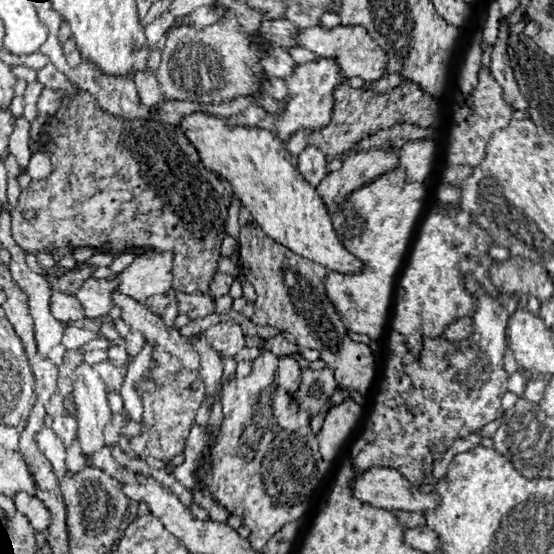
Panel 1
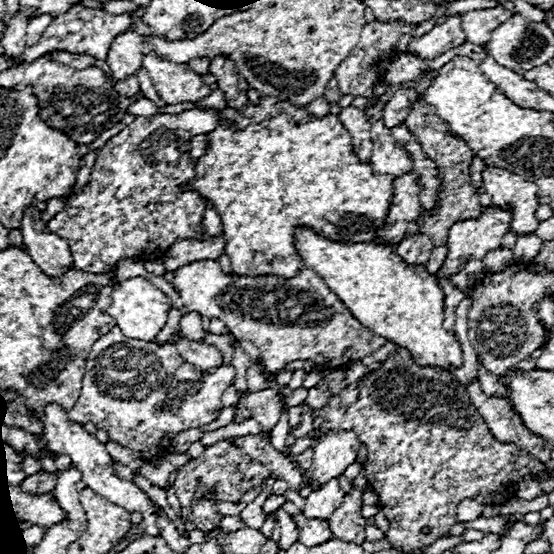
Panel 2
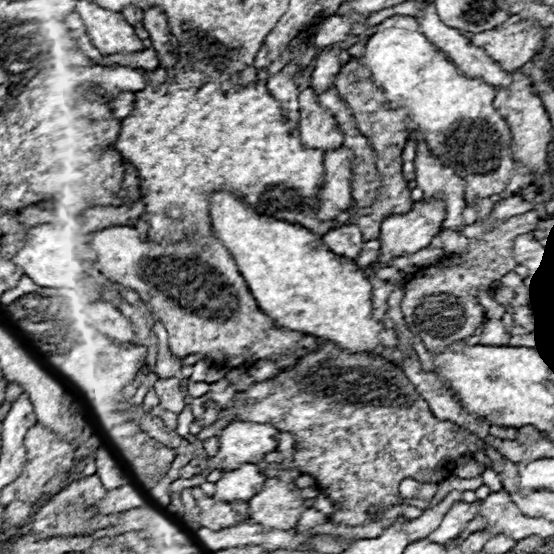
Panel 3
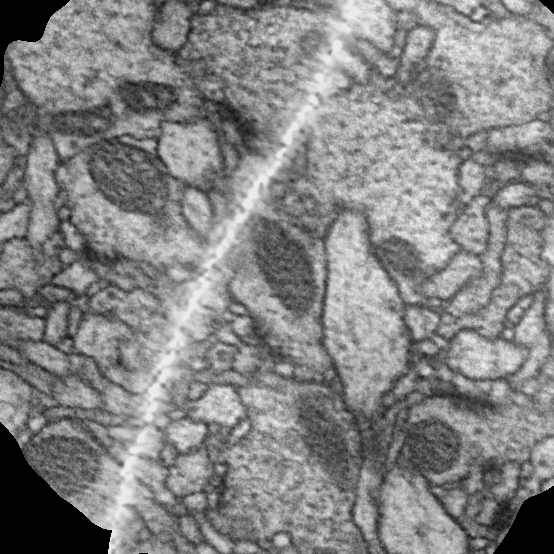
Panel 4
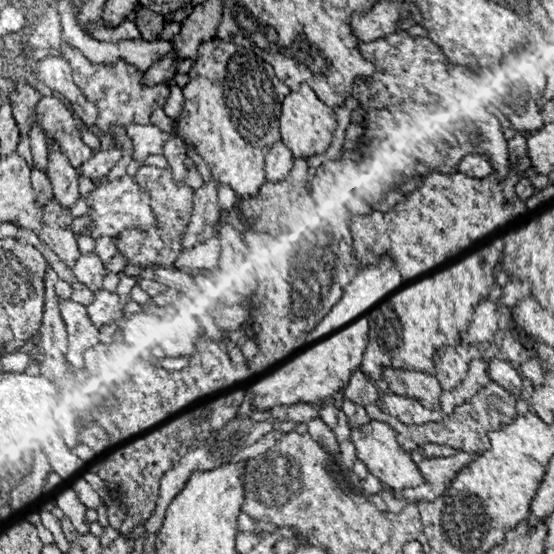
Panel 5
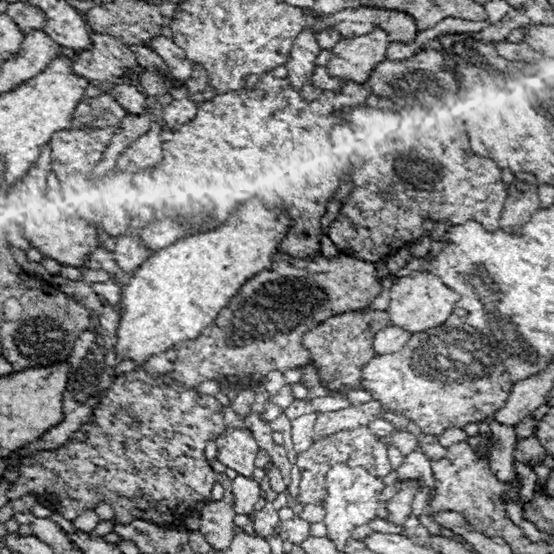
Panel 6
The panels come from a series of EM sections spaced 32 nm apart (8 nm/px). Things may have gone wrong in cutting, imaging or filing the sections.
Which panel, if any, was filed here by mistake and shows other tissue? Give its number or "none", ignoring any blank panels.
none

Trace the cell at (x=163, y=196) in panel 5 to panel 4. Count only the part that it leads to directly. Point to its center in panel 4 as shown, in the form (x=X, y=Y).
(x=153, y=348)

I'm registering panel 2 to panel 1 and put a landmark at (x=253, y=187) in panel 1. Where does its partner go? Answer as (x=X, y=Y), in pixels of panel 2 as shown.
(x=399, y=321)

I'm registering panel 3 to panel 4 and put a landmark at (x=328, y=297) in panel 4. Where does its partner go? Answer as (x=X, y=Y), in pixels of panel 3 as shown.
(x=251, y=283)

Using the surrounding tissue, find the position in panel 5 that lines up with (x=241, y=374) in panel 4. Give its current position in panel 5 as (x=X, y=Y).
(x=214, y=322)

